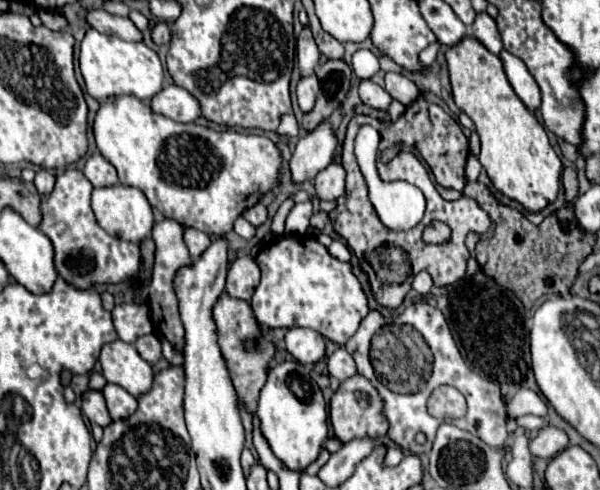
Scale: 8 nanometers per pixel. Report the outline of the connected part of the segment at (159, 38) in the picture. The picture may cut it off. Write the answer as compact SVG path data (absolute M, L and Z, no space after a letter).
M157 23L153 29L151 29L151 41L155 45L163 45L163 43L169 43L171 39L171 31L169 31L169 25L167 23Z

